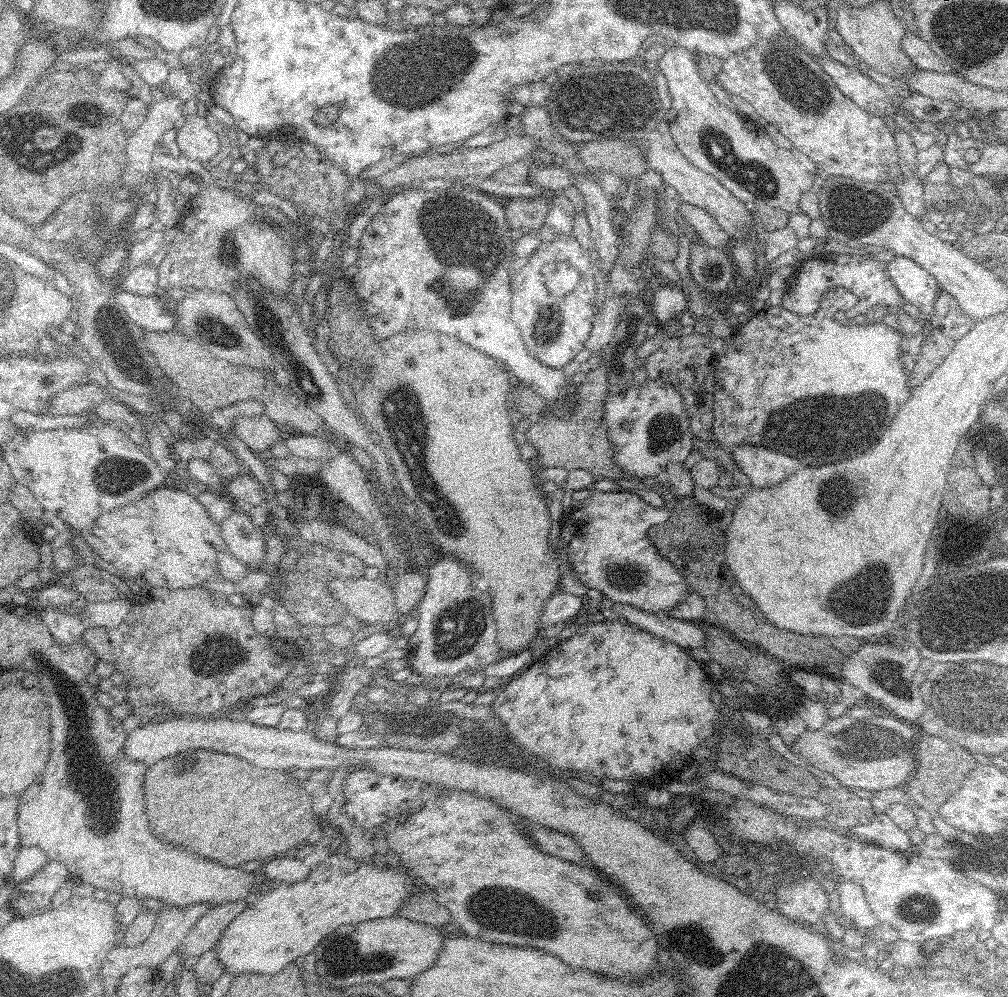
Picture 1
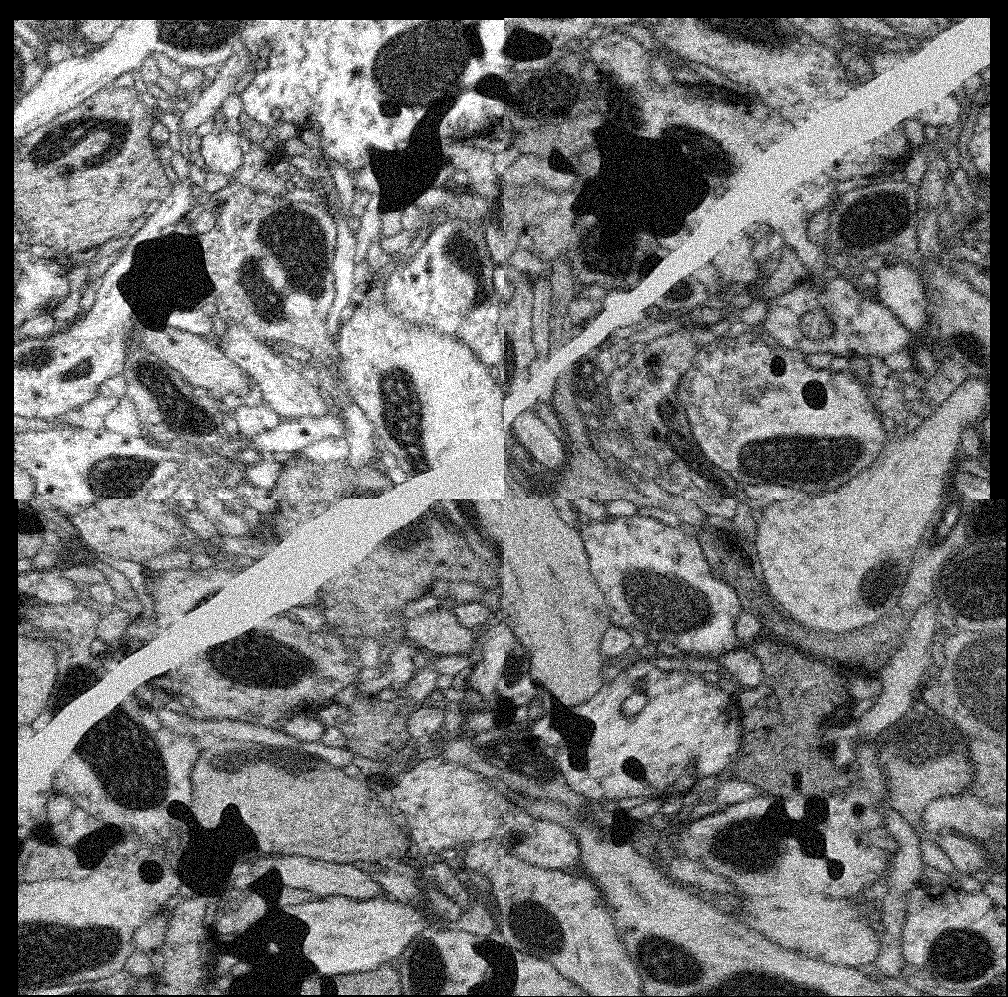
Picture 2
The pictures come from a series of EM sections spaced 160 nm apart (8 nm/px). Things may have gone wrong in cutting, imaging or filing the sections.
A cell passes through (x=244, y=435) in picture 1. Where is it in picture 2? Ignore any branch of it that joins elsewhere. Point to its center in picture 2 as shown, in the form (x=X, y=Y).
(x=253, y=419)

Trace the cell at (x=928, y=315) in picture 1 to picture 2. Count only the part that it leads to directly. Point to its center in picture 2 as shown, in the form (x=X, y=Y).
(x=903, y=289)

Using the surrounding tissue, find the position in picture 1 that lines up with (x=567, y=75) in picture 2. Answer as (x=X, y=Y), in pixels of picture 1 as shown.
(x=631, y=87)

